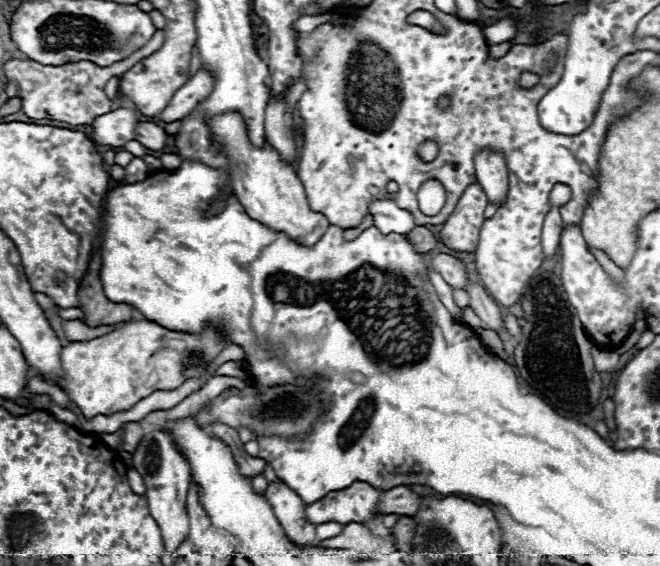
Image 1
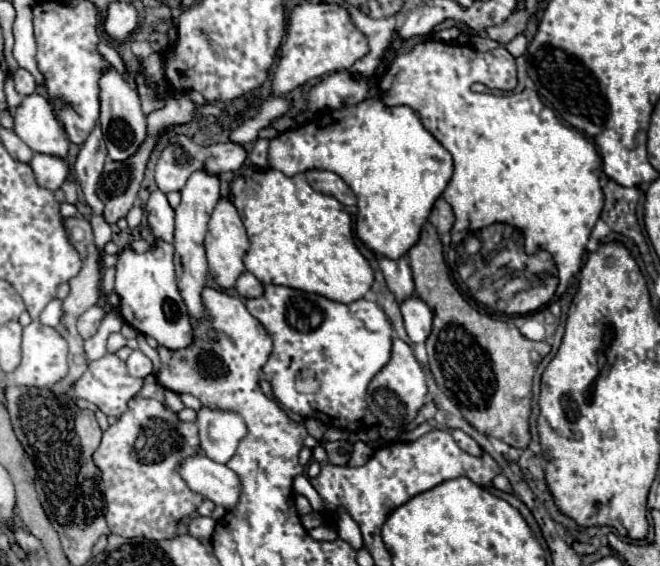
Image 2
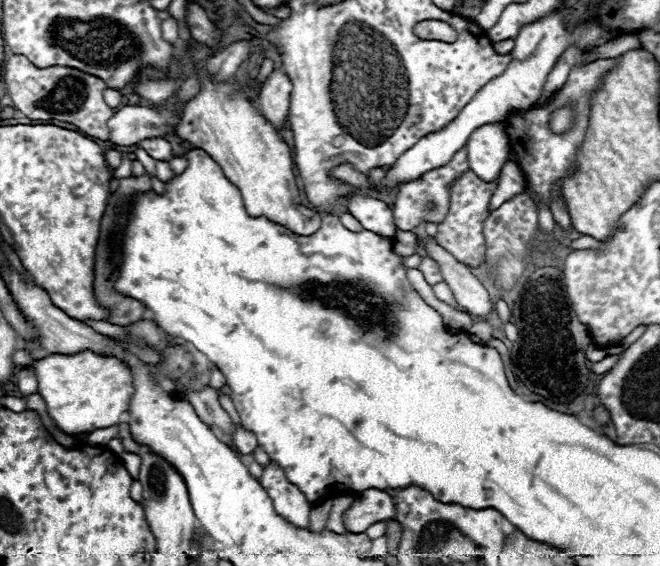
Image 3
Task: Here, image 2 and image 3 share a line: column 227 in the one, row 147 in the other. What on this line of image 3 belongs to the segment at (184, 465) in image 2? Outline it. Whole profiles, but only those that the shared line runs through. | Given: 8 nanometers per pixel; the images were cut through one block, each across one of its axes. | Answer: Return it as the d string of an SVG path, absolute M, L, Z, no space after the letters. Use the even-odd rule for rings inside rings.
M488 122L476 128L466 142L468 166L476 176L488 182L496 180L508 160L508 150L508 134L502 122Z

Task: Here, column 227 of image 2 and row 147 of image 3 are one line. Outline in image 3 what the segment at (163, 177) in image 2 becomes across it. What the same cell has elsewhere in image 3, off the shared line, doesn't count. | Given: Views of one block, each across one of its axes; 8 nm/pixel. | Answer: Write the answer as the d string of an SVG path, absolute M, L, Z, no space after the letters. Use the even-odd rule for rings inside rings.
M148 138L148 140L142 140L140 146L142 146L154 160L170 162L170 160L174 158L172 146L170 146L170 142L164 140L164 138Z

